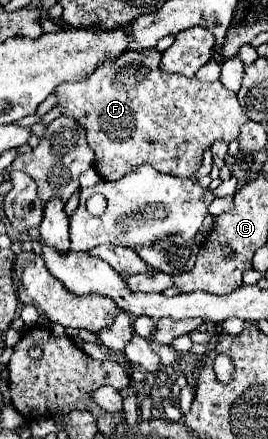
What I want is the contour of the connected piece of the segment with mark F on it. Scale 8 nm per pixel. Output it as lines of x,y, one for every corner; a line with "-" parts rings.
145,48
141,52
125,52
121,58
103,62
89,78
81,82
67,82
57,86
53,92
57,96
57,106
63,116
77,120
87,132
87,144
95,152
95,170
105,180
123,178
129,170
139,164
149,164
159,172
191,178
201,166
203,152
213,146
215,140
231,142
239,136
241,126
249,120
245,118
237,96
221,82
199,82
197,78
167,74
159,68
161,52
155,48

